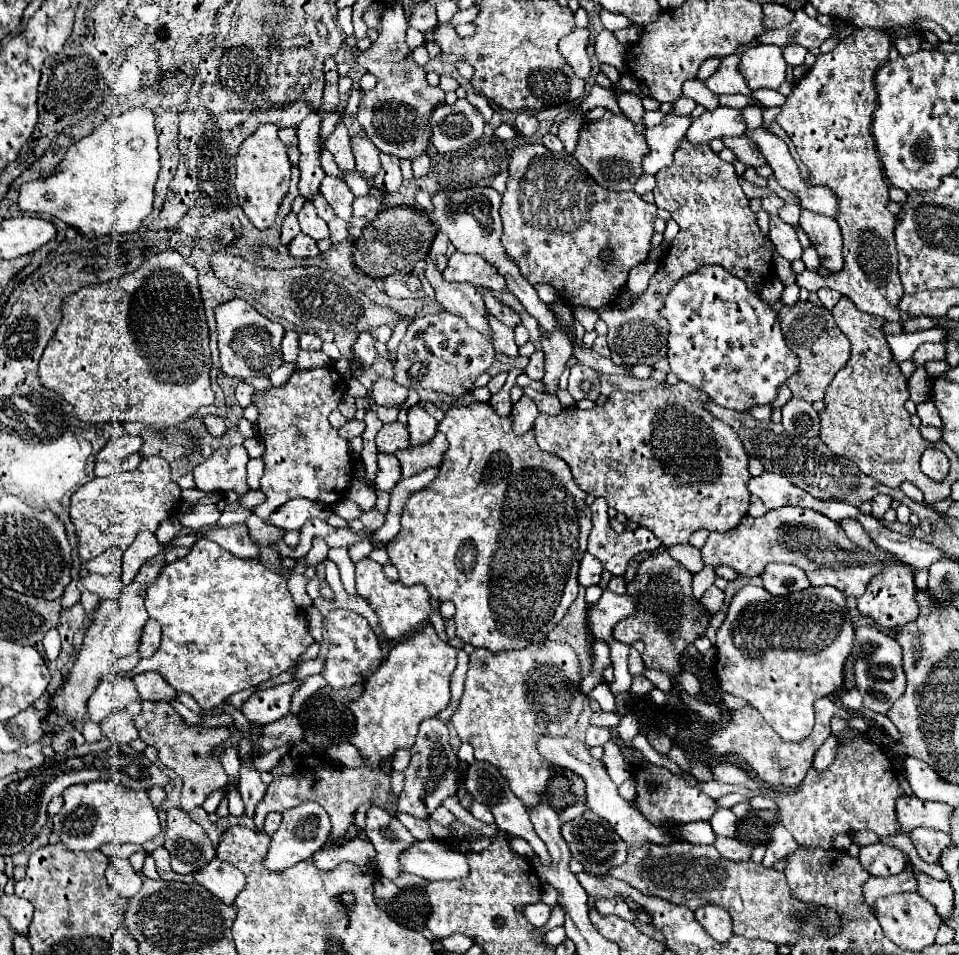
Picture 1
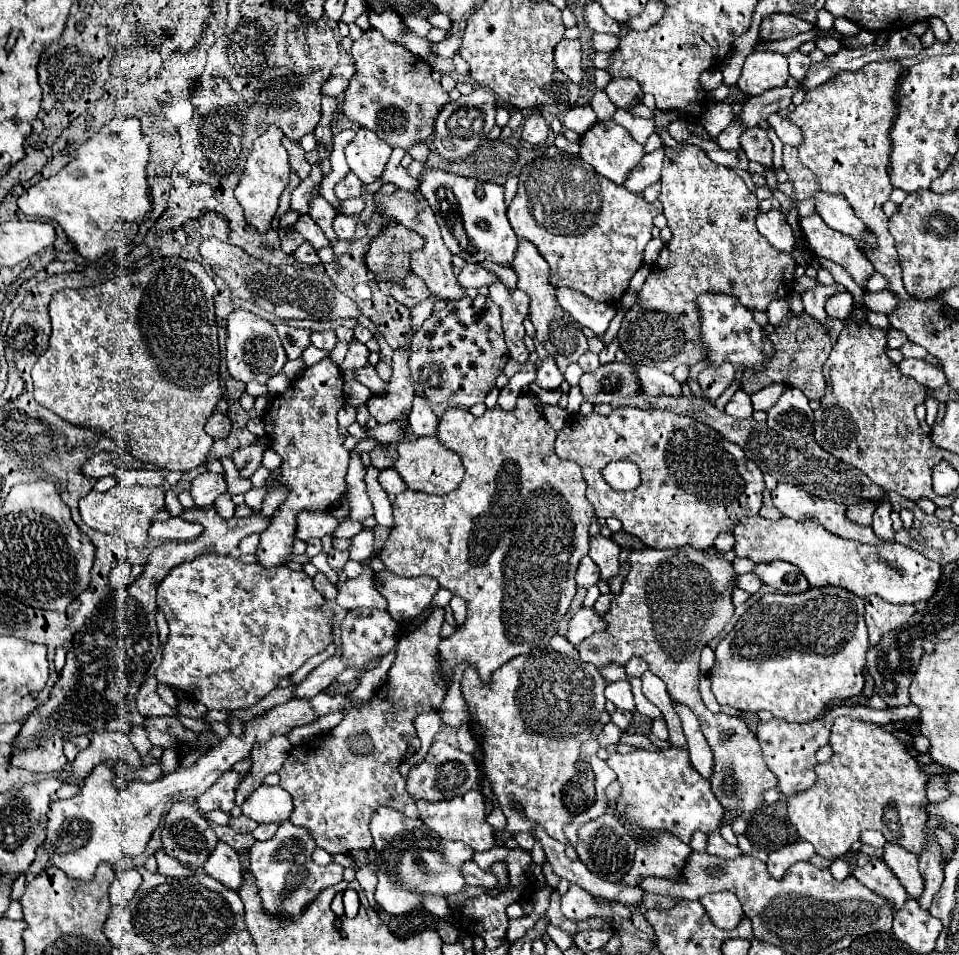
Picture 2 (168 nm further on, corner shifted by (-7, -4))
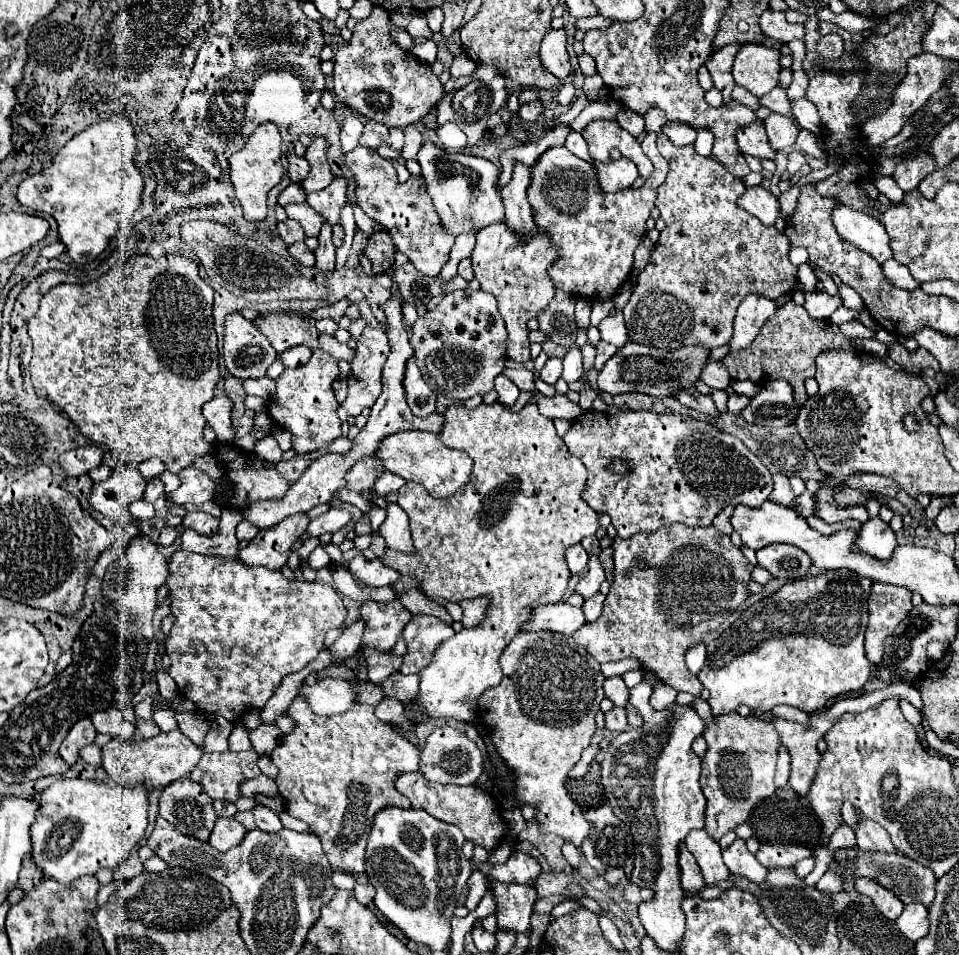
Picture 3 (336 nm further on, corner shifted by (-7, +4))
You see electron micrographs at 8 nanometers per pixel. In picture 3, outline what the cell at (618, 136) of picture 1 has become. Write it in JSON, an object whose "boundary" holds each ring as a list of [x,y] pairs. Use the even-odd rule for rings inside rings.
{"boundary":[[[591,121],[583,131],[583,139],[589,145],[589,155],[595,163],[607,163],[611,149],[617,149],[623,157],[636,163],[640,176],[648,178],[653,172],[653,164],[643,153],[633,135],[629,135],[617,121]]]}

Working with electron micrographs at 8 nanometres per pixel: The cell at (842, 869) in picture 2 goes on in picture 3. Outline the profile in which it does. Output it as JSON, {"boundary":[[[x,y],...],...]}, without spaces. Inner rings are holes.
{"boundary":[[[831,863],[831,865],[829,865],[829,869],[825,871],[825,875],[817,881],[817,887],[823,889],[823,891],[829,891],[829,893],[837,893],[837,891],[843,889],[839,863]]]}

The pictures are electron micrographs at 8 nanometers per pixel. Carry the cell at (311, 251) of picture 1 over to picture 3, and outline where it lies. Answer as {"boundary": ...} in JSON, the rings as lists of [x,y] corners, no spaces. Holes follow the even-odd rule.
{"boundary":[[[299,241],[299,243],[289,245],[289,253],[291,253],[291,257],[295,257],[301,265],[315,265],[315,255],[313,255],[313,251],[307,249],[305,241]]]}

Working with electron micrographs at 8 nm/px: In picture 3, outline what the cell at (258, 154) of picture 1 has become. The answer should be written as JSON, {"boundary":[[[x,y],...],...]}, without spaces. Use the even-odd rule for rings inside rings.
{"boundary":[[[275,123],[259,125],[253,135],[247,139],[245,147],[229,159],[229,175],[235,187],[235,195],[241,201],[245,219],[263,221],[267,217],[267,193],[281,181],[283,165],[281,165],[281,135]]]}

